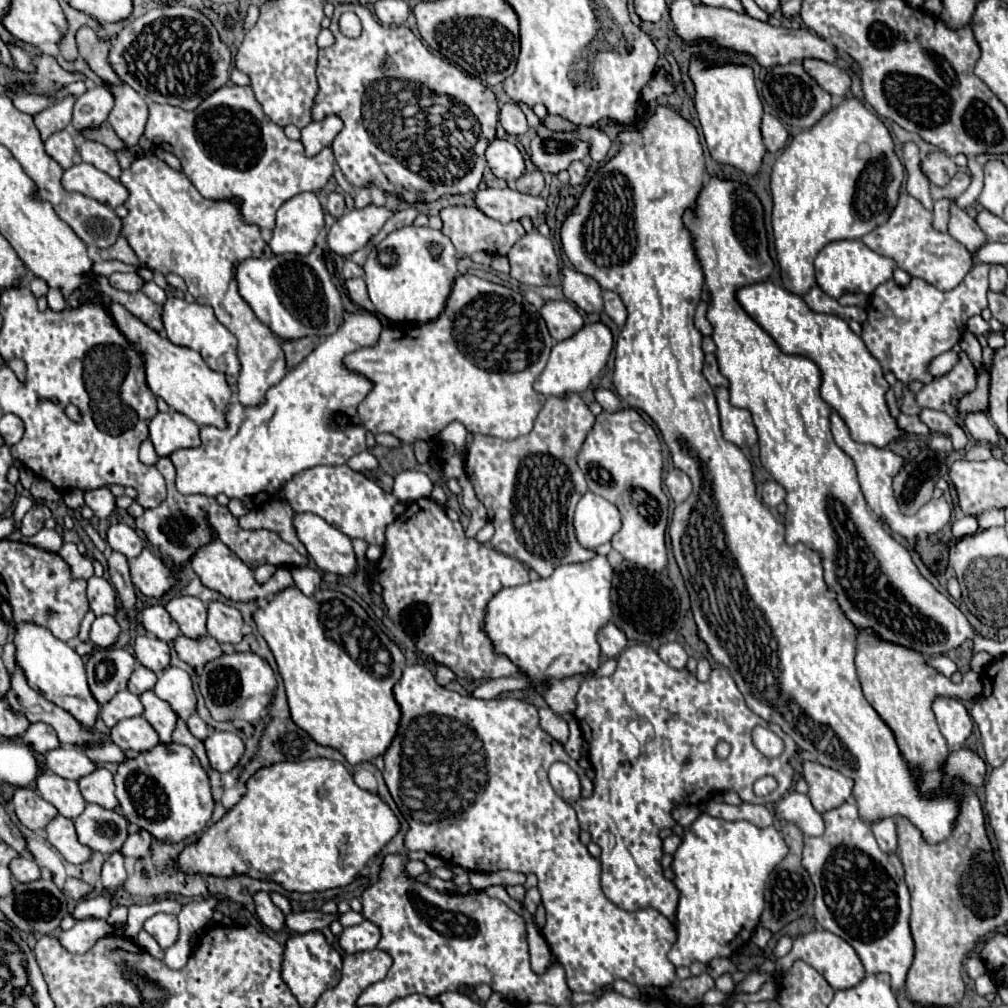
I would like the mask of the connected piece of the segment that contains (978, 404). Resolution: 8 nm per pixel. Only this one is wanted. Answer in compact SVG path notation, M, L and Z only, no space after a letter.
M978 372L976 388L970 394L962 396L960 402L958 402L958 410L962 414L980 412L980 410L988 408L988 382L990 382L990 376L986 372Z

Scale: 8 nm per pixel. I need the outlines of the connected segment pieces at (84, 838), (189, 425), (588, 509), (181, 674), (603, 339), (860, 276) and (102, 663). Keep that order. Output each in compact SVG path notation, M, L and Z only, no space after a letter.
M86 804L86 810L74 820L74 824L76 824L76 832L78 832L80 842L96 852L106 852L106 854L120 852L120 848L128 836L128 820L120 812L104 810L98 804Z
M170 410L166 414L158 412L150 422L150 440L152 440L158 456L170 456L174 450L200 446L200 426L196 426L190 418L186 418L184 414L176 412L176 410Z
M586 492L576 506L574 530L578 542L592 550L610 542L612 536L620 530L620 512L602 496Z
M176 666L164 670L164 674L158 678L154 686L154 694L166 700L182 720L186 720L196 712L196 692L192 680L188 672Z
M602 322L586 324L580 332L576 332L572 338L558 342L552 348L550 360L540 374L540 378L534 382L534 390L544 396L566 396L566 394L582 394L590 388L590 384L600 376L602 368L608 362L612 350L612 334L610 328Z
M838 240L830 242L820 250L820 254L814 260L816 266L816 282L818 286L832 298L840 298L846 292L862 292L862 294L872 294L880 284L888 282L892 278L894 262L892 258L880 256L864 242L860 240Z
M96 648L86 662L88 686L94 700L102 706L112 696L128 686L128 680L136 668L136 658L120 648Z

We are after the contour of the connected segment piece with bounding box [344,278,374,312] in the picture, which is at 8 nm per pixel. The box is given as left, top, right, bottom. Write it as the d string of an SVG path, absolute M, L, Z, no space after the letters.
M350 278L350 280L346 280L344 286L346 286L348 296L350 296L350 300L352 300L354 304L358 304L360 308L364 308L364 310L368 310L368 312L374 312L374 306L372 306L372 302L370 302L370 298L368 298L366 284L364 284L362 278Z

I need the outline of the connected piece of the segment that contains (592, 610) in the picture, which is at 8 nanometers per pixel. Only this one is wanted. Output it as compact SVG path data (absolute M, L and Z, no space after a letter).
M598 554L588 562L558 566L548 578L500 590L488 602L484 620L494 650L508 656L534 682L596 670L600 666L596 634L612 618L612 574L608 558Z

